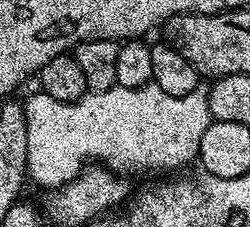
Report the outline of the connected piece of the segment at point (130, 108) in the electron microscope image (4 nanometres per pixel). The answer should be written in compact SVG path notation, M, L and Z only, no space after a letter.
M149 84L146 86L139 86L136 90L134 88L122 88L121 86L115 85L109 88L109 90L98 90L95 92L89 92L87 94L83 94L82 97L77 102L63 102L62 100L54 100L54 96L46 96L43 92L35 92L36 94L32 94L29 98L25 97L23 99L24 104L24 115L26 116L26 124L28 126L36 126L36 144L40 144L40 150L44 150L44 142L40 142L40 140L66 140L66 156L86 156L86 160L82 160L82 164L84 167L87 167L89 164L95 163L99 160L103 165L107 166L109 170L113 172L124 172L120 170L156 170L152 172L168 172L171 166L184 166L187 162L195 163L197 161L198 155L200 153L200 145L202 144L202 135L206 133L206 128L212 123L213 116L210 112L210 104L208 103L208 92L207 89L198 88L194 92L190 92L186 96L182 96L179 98L178 96L166 96L166 92L162 92L162 88L158 88L155 84Z

